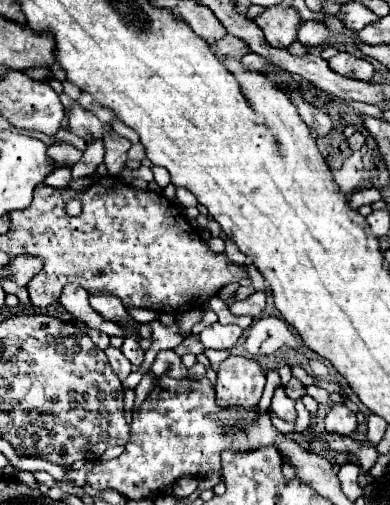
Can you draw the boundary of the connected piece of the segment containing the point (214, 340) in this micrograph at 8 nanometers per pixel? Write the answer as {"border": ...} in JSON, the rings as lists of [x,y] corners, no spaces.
{"border":[[[212,324],[208,328],[204,328],[200,332],[200,340],[206,348],[214,348],[214,350],[230,350],[238,338],[242,336],[242,328],[236,326],[236,324],[228,324],[228,326],[222,326],[222,324]]]}

